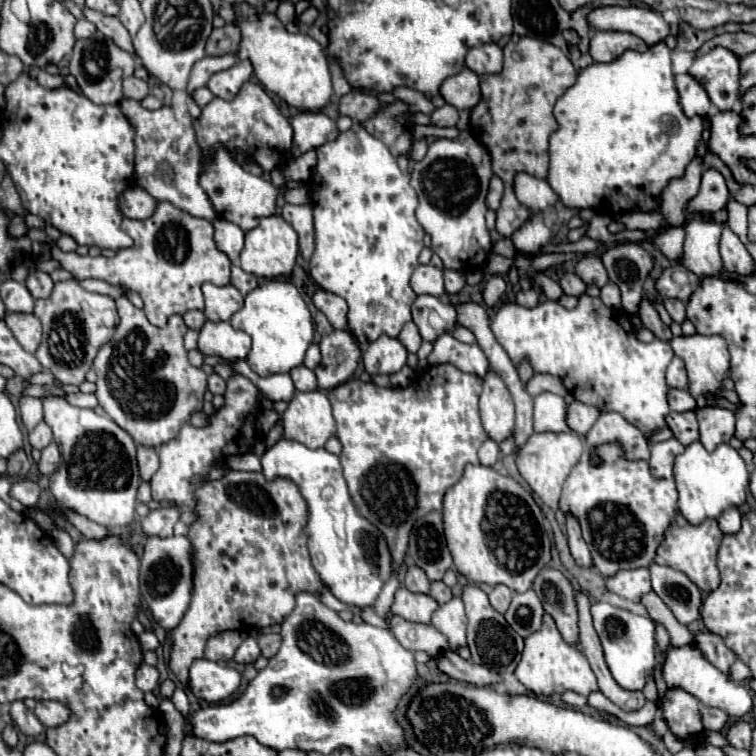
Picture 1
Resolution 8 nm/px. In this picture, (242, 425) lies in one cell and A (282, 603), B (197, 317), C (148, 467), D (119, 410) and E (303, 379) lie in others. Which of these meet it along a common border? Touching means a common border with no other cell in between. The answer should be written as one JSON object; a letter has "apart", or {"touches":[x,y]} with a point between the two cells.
{"A":{"touches":[193,496]},"B":"apart","C":{"touches":[158,466]},"D":{"touches":[173,437]},"E":"apart"}

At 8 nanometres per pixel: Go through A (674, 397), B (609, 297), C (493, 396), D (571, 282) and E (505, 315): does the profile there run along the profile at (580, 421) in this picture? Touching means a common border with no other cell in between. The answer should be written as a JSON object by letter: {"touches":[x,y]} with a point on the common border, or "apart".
{"A":"apart","B":"apart","C":"apart","D":"apart","E":{"touches":[588,404]}}

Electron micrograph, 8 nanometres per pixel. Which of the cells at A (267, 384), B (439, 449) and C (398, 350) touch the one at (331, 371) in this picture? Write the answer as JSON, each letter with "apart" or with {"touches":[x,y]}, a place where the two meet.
{"A":"apart","B":{"touches":[341,383]},"C":{"touches":[361,357]}}

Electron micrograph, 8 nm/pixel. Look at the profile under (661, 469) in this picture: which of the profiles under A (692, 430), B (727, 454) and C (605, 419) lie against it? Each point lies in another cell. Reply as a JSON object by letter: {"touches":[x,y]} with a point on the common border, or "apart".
{"A":{"touches":[678,441]},"B":{"touches":[674,460]},"C":{"touches":[650,451]}}

